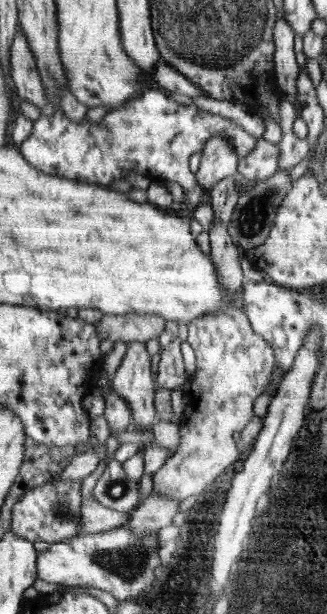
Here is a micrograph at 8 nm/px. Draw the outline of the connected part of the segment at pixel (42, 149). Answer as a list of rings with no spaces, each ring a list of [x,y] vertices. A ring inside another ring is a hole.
[[[159,90],[145,91],[141,97],[125,105],[125,109],[115,109],[103,117],[98,124],[87,121],[74,123],[58,111],[55,116],[41,116],[34,122],[31,136],[23,143],[17,145],[20,153],[41,172],[62,177],[71,181],[86,182],[87,184],[98,184],[107,187],[114,181],[122,178],[124,171],[135,171],[152,180],[176,181],[184,189],[187,197],[187,210],[194,210],[205,200],[211,205],[211,195],[202,195],[202,189],[196,182],[196,174],[189,170],[189,157],[194,153],[203,153],[208,141],[214,135],[225,135],[240,158],[251,155],[257,139],[249,136],[249,133],[237,124],[221,117],[221,115],[210,113],[207,110],[199,110],[193,105],[182,105],[174,101],[168,93]]]

